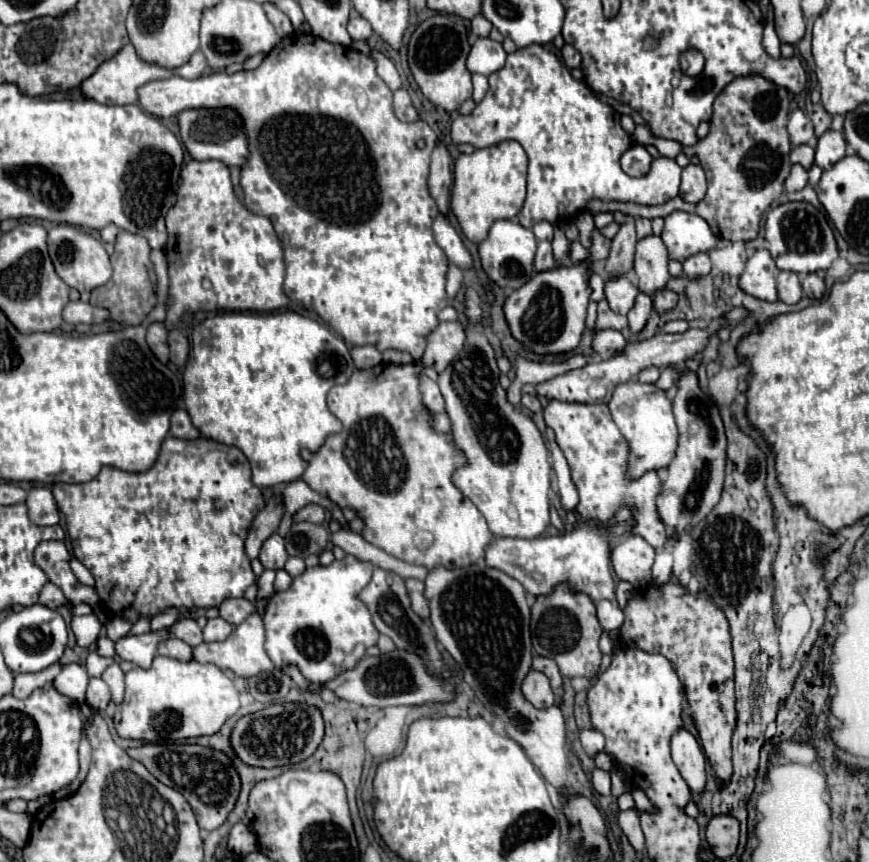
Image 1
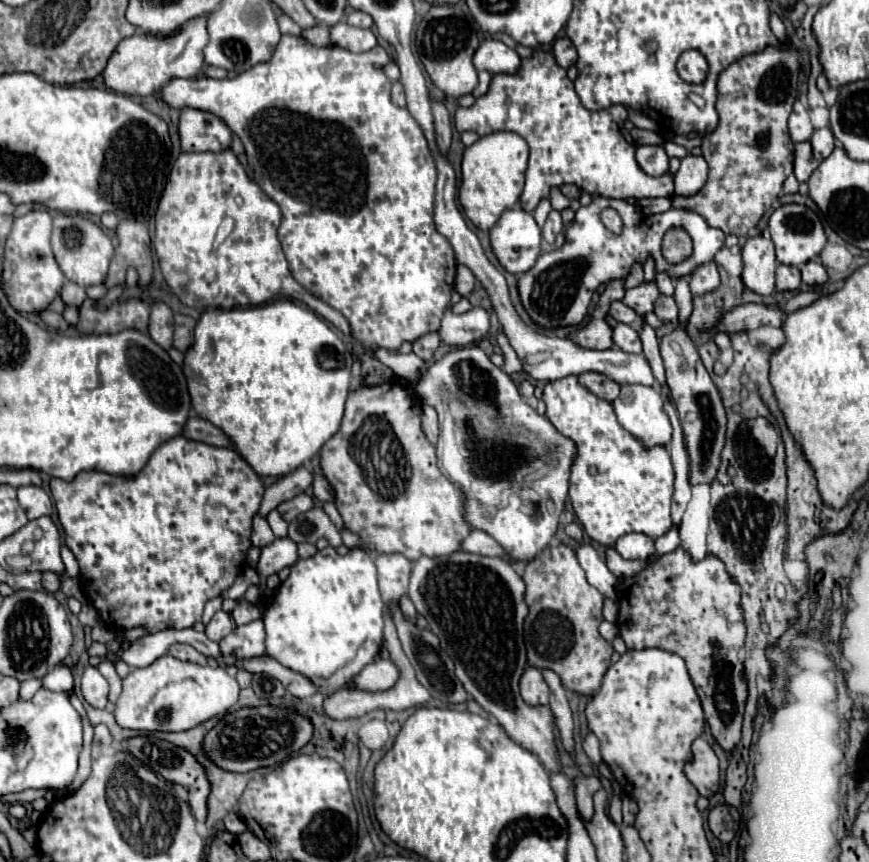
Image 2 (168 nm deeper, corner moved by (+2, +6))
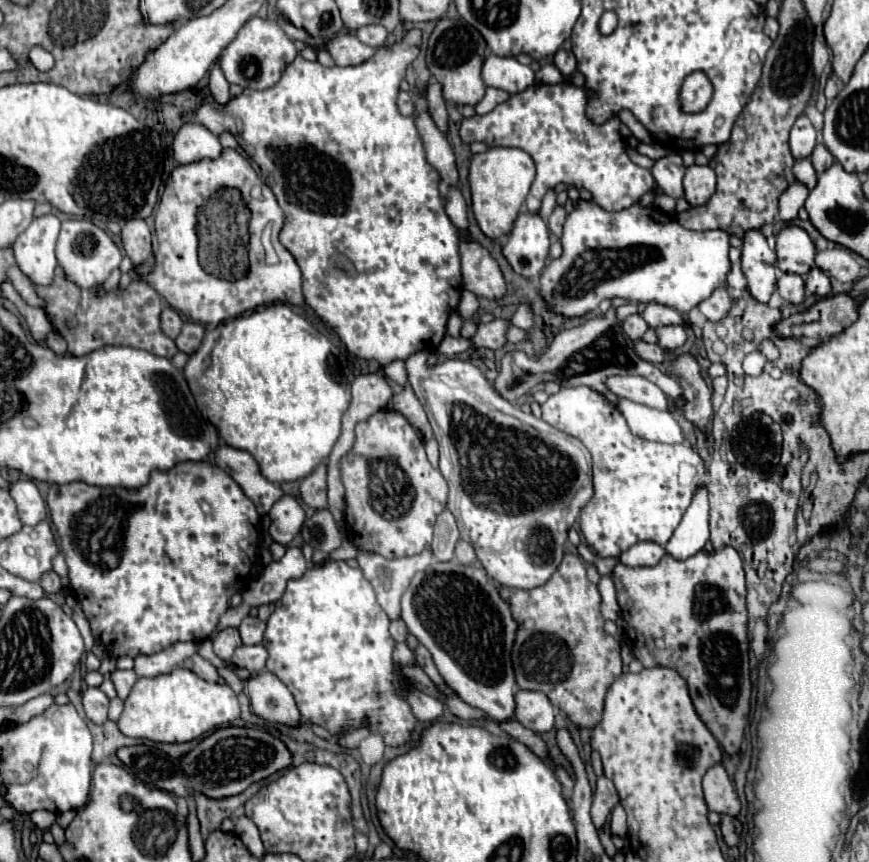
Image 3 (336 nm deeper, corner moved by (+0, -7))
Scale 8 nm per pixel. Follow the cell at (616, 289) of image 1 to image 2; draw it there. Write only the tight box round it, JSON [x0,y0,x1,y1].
[623,281,659,315]

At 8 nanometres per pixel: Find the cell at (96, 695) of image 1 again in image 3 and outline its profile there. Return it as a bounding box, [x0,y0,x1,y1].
[83,688,109,724]

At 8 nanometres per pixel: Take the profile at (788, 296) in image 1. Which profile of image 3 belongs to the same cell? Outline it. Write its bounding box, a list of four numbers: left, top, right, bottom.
[777,274,805,304]

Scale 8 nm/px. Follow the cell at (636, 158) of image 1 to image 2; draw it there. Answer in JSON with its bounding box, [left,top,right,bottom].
[635,145,669,177]

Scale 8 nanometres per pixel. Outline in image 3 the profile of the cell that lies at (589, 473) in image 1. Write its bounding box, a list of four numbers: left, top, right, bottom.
[541,386,705,558]

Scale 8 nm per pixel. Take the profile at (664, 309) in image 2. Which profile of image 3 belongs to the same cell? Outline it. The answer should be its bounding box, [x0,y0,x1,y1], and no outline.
[655,326,687,350]

